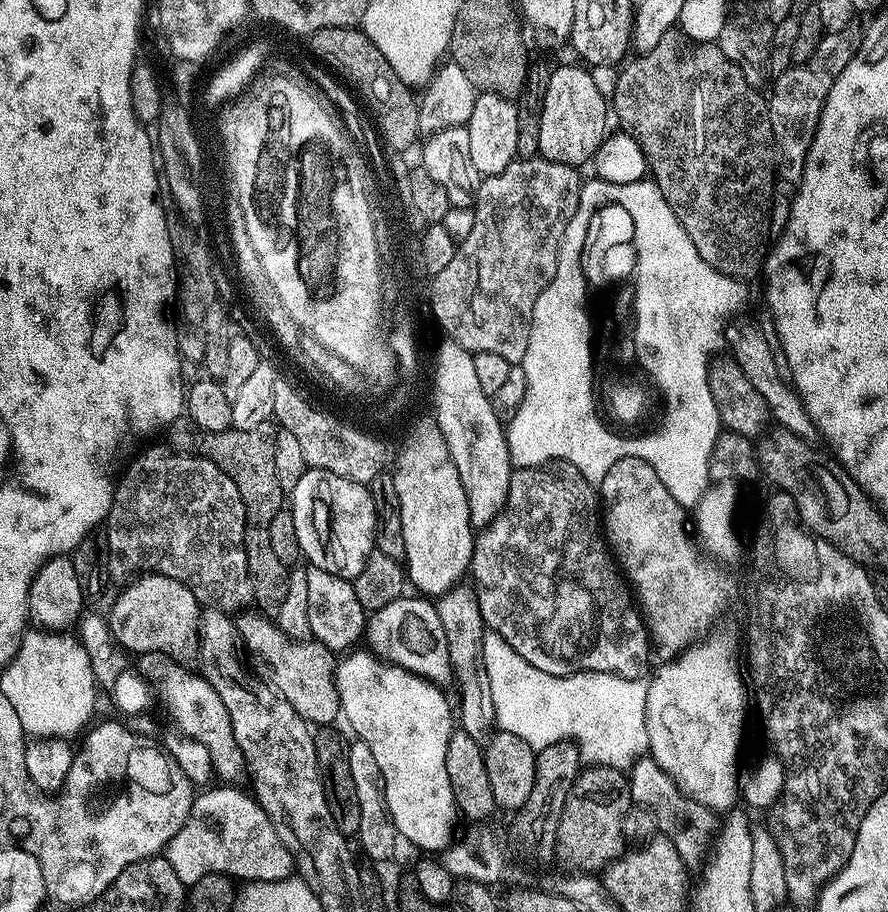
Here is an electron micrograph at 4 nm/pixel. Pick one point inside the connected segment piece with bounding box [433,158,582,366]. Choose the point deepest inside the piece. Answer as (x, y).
(485, 295)

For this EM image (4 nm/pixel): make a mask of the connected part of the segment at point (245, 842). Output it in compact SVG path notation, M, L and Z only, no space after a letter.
M216 787L201 791L204 793L193 799L182 830L168 843L166 859L174 874L186 886L198 883L211 872L220 872L240 882L289 879L294 872L292 851L278 838L274 822L270 822L255 795L236 788Z

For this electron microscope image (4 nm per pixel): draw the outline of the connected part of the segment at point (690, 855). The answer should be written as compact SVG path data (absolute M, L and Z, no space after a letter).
M648 754L641 756L632 765L628 788L632 792L632 799L637 805L649 808L653 812L663 835L667 836L670 842L674 842L674 846L685 865L692 866L695 860L701 859L700 861L703 861L705 859L710 841L718 828L718 820L715 820L717 817L714 815L713 809L702 806L702 802L698 802L692 796L687 796L672 781L670 774Z

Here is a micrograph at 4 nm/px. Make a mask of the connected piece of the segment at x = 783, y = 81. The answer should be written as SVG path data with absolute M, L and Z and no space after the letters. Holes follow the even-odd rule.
M853 26L841 32L830 32L821 36L819 46L806 63L793 64L771 81L772 96L767 97L768 113L772 116L772 133L776 139L778 156L783 161L778 168L778 176L783 183L779 185L774 197L775 207L781 217L788 217L792 210L792 200L797 194L797 186L802 182L806 154L814 142L814 134L818 130L826 98L842 70L846 70L846 66L860 48L862 33L858 28ZM784 180L788 184L784 184Z

